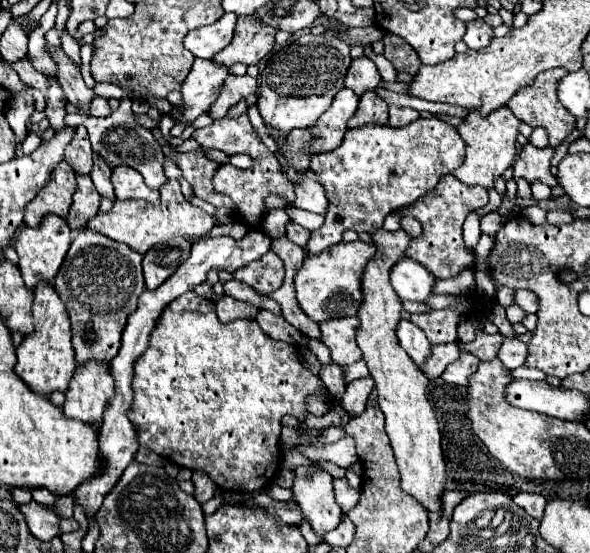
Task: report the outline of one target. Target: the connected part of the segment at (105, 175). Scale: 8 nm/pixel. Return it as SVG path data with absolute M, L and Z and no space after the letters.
M93 153L93 169L89 173L89 177L93 179L99 195L103 197L109 197L109 199L115 199L115 193L113 193L113 185L111 185L111 169L109 165L101 159L101 155Z

